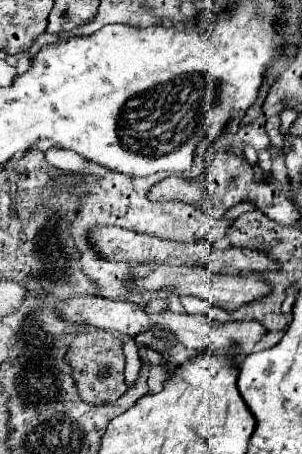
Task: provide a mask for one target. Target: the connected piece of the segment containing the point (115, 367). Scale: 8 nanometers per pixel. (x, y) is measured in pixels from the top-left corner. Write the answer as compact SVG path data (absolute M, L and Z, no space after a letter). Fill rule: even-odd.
M83 331L75 337L75 341L71 343L71 349L67 353L67 361L73 367L73 377L79 389L79 395L83 401L87 403L111 403L117 401L125 391L125 375L123 375L123 367L125 367L125 355L123 355L123 345L117 337L113 337L107 331ZM99 367L103 367L103 379L97 377Z

